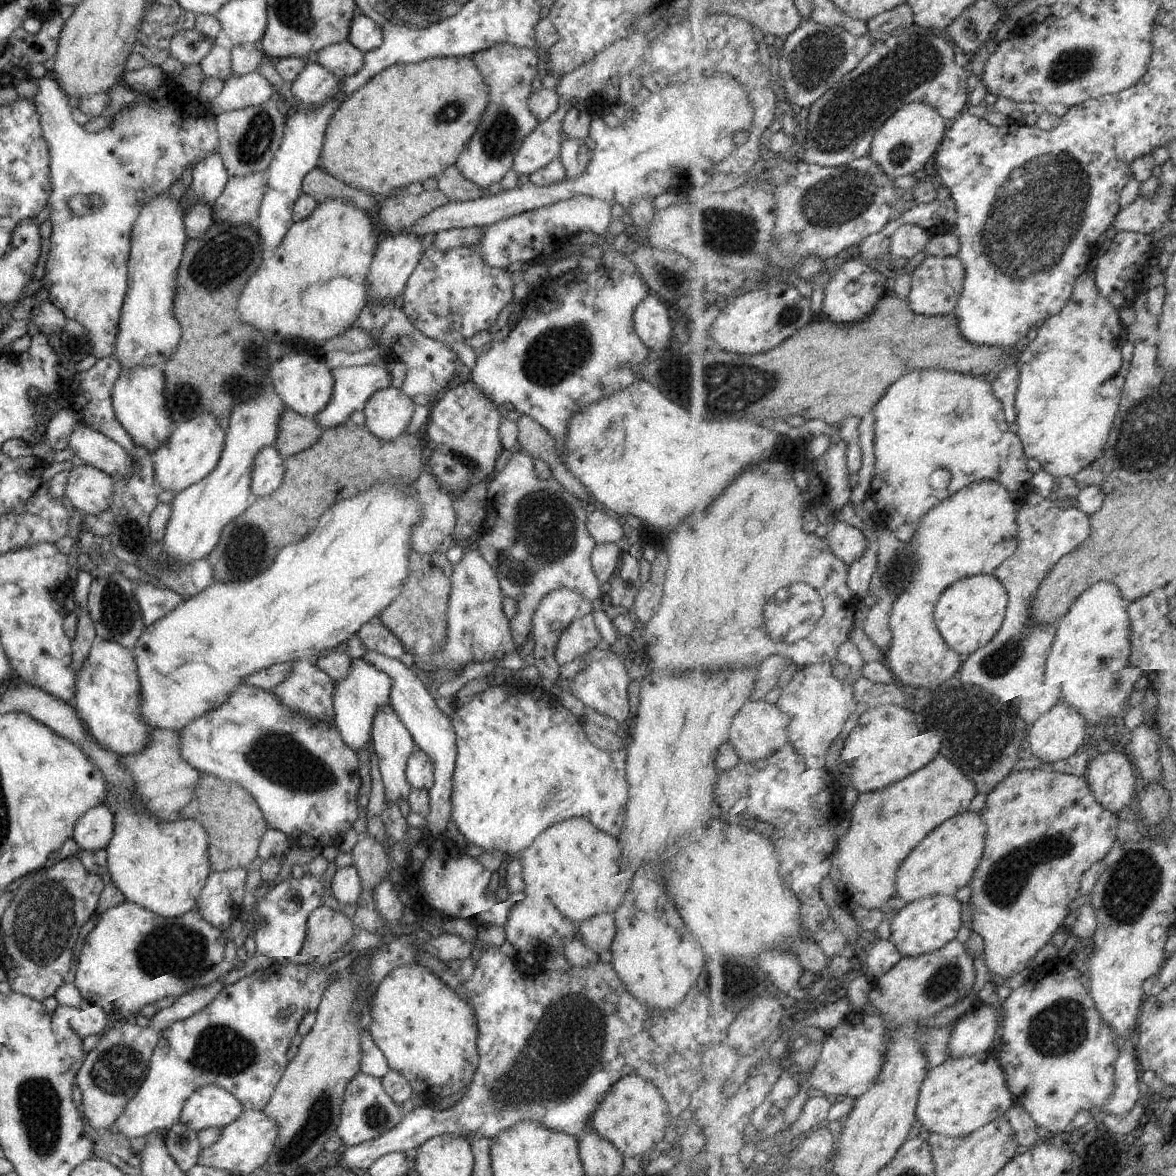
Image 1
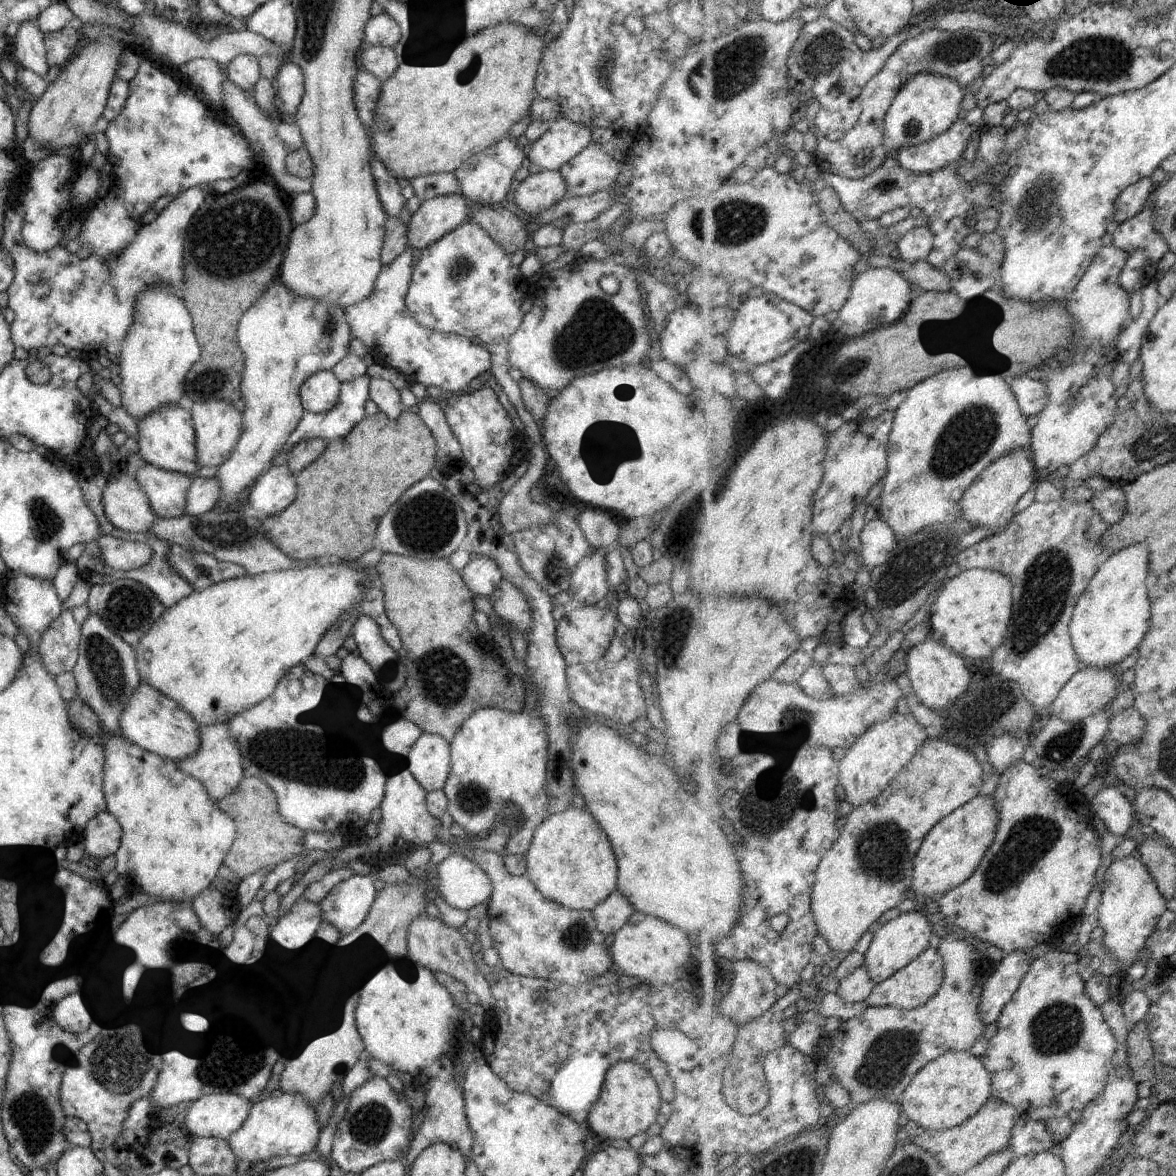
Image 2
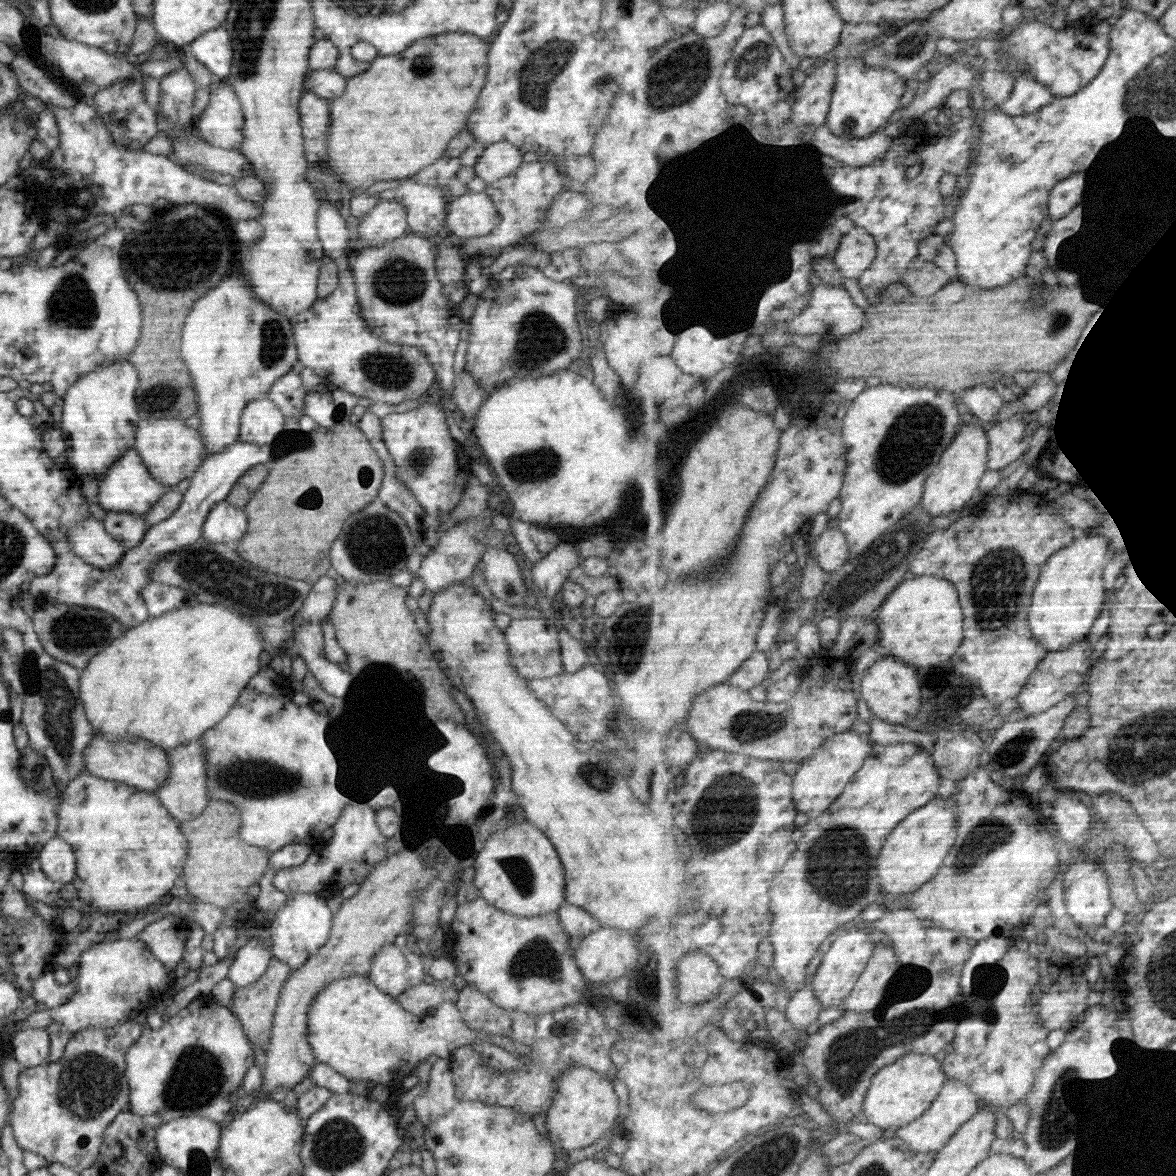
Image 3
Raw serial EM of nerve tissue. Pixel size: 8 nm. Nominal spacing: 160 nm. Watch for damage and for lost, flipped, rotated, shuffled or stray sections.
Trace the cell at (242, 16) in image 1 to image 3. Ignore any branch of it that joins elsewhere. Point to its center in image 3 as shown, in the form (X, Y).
(213, 49)

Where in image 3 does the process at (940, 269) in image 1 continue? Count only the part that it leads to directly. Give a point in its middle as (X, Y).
(926, 279)

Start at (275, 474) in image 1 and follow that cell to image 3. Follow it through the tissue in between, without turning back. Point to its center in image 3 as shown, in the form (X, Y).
(225, 525)

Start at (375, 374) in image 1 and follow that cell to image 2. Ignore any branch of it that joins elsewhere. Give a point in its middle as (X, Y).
(350, 409)

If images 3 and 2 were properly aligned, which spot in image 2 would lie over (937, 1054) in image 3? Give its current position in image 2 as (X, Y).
(977, 1049)

